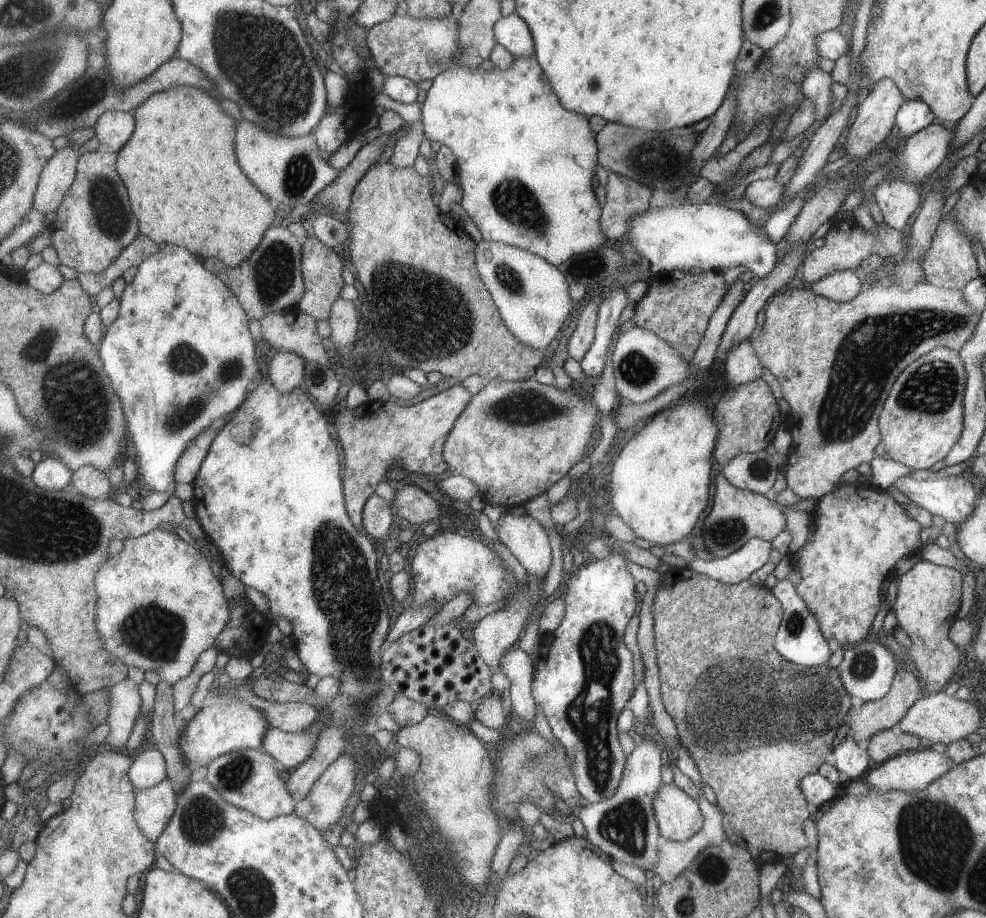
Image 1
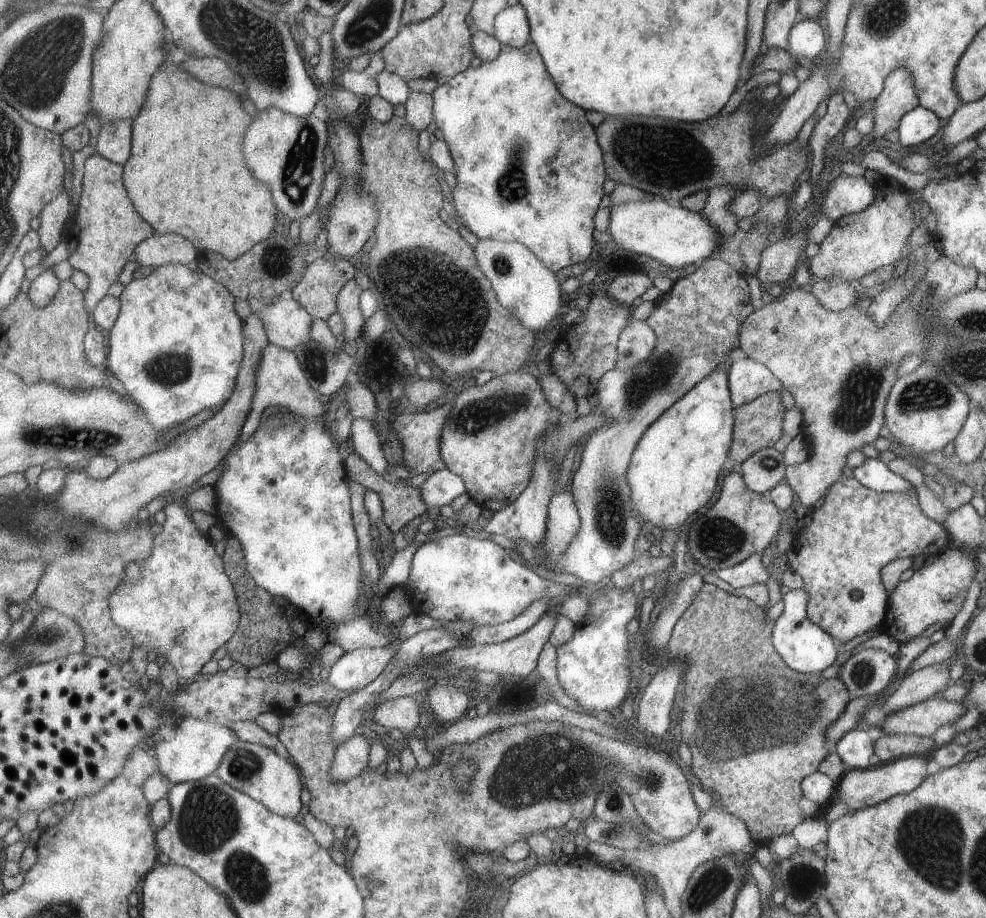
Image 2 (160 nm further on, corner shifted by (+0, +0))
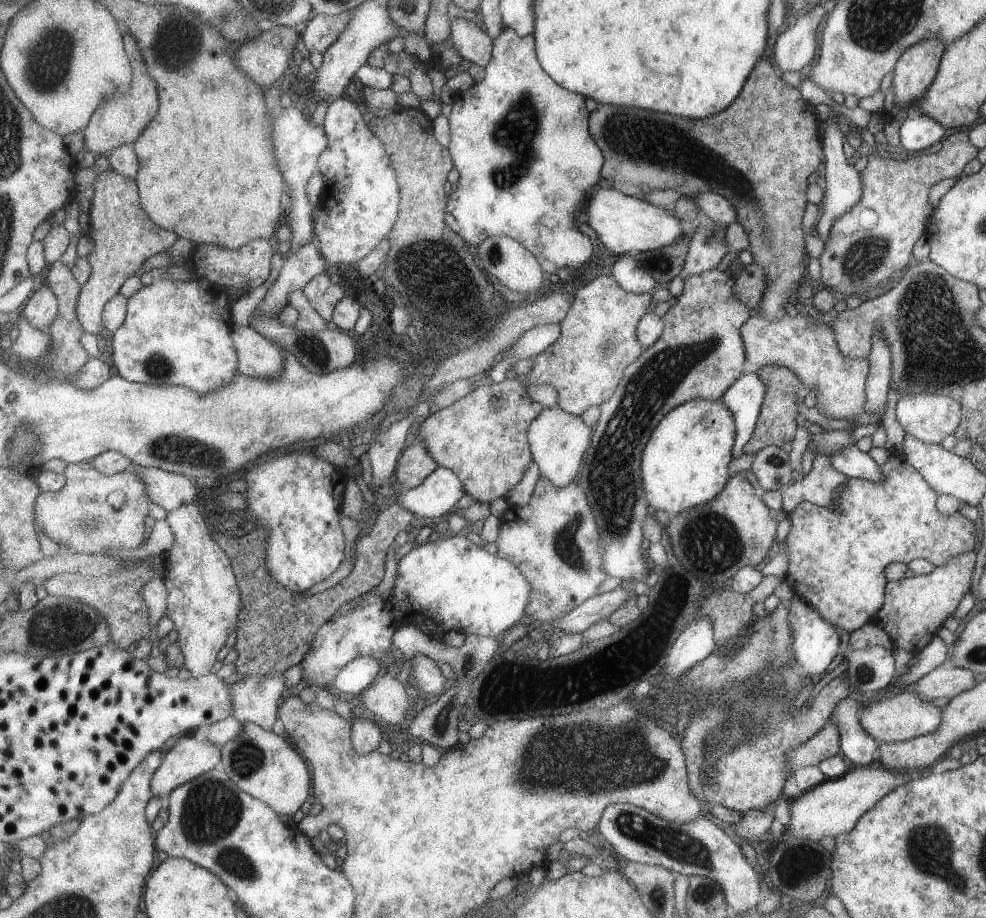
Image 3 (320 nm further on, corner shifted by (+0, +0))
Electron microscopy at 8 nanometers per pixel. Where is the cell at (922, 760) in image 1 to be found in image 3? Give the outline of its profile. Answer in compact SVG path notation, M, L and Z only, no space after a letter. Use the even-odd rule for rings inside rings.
M849 767L844 776L826 779L797 799L790 800L790 819L779 842L783 843L791 836L818 842L821 837L835 838L838 834L847 834L854 828L858 818L871 810L891 790L905 785L907 780L921 778L922 775L921 770L891 772L885 768Z

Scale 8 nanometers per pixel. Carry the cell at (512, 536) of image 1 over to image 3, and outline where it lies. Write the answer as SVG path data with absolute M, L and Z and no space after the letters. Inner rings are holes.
M545 407L545 412L541 412L541 416L535 418L529 428L530 448L533 461L540 469L540 476L547 478L553 488L563 488L572 482L582 465L591 434L592 429L581 421L580 416L564 412L558 407Z

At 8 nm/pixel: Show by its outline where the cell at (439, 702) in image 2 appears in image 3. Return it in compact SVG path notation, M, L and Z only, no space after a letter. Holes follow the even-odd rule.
M419 654L419 656L415 656L415 658L410 660L408 665L411 666L414 672L418 687L426 694L437 696L439 699L449 692L449 688L445 689L445 684L450 686L451 683L443 675L443 672L433 658Z

